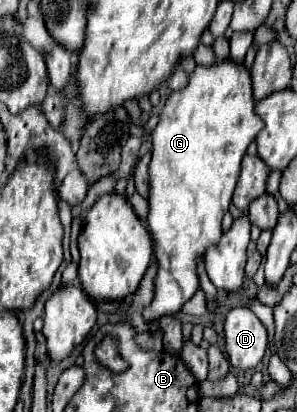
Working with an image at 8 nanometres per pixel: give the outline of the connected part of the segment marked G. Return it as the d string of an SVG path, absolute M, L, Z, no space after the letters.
M230 60L214 66L196 66L184 90L172 92L162 108L160 122L154 130L154 150L150 160L150 196L148 196L148 232L154 242L154 256L158 262L154 278L154 298L144 308L144 320L150 322L150 334L156 334L156 324L162 316L172 316L200 290L198 260L204 258L210 246L216 246L222 236L222 218L228 212L232 192L240 176L240 162L248 144L262 130L264 122L254 114L250 72L244 64Z

